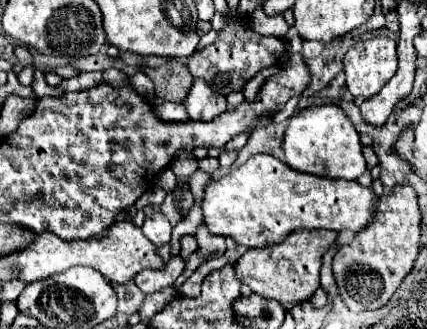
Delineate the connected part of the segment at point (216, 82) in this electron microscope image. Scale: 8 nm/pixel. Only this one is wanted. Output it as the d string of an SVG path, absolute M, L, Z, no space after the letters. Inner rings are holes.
M230 23L222 29L220 37L210 47L206 47L202 53L210 53L208 57L212 57L212 59L202 59L202 57L196 59L196 53L192 53L188 57L190 73L194 77L206 79L214 91L228 95L232 91L240 91L260 69L274 65L278 61L278 57L284 53L284 45L282 45L282 39L278 39L278 37L256 35L248 29L240 29L238 23ZM234 41L250 41L250 43L234 43Z

